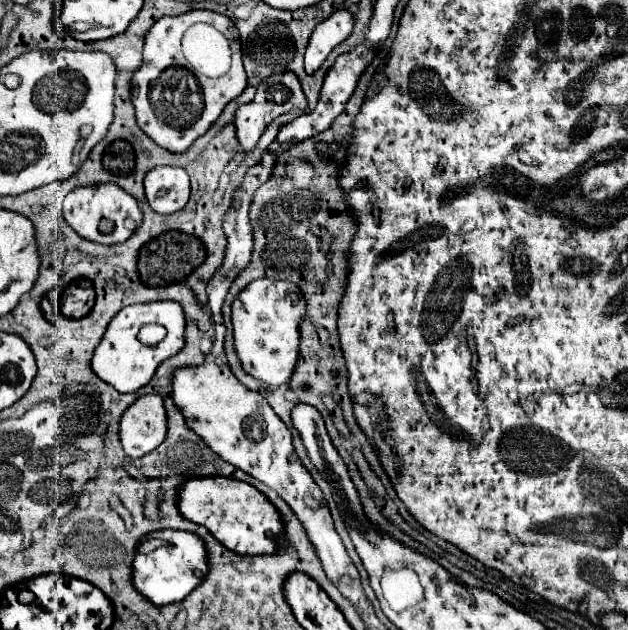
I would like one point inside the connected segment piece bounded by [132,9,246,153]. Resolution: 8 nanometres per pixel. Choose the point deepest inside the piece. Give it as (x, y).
(175, 104)

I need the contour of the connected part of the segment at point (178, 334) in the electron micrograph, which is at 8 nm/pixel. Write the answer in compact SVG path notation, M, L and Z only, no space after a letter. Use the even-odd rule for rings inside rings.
M154 301L154 303L140 303L140 305L128 305L124 307L108 325L100 345L94 351L92 357L92 371L108 385L112 385L116 391L120 393L136 393L140 387L144 387L156 367L176 355L182 347L184 347L184 327L186 327L186 319L184 319L184 311L180 307L180 303L176 301ZM148 323L156 323L168 329L168 337L164 341L160 341L158 345L142 345L136 335L140 331L142 325Z

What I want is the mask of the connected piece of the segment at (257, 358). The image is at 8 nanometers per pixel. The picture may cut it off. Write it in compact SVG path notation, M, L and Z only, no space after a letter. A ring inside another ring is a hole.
M256 279L248 283L244 291L232 303L232 327L234 349L242 363L242 369L254 379L278 387L290 381L292 369L298 359L300 331L298 323L304 317L304 297L300 289L290 281Z

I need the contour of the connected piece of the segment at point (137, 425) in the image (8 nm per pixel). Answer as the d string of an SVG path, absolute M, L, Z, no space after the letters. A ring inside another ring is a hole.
M138 397L124 411L118 427L118 437L124 453L130 459L138 459L154 451L166 437L166 413L162 397Z

